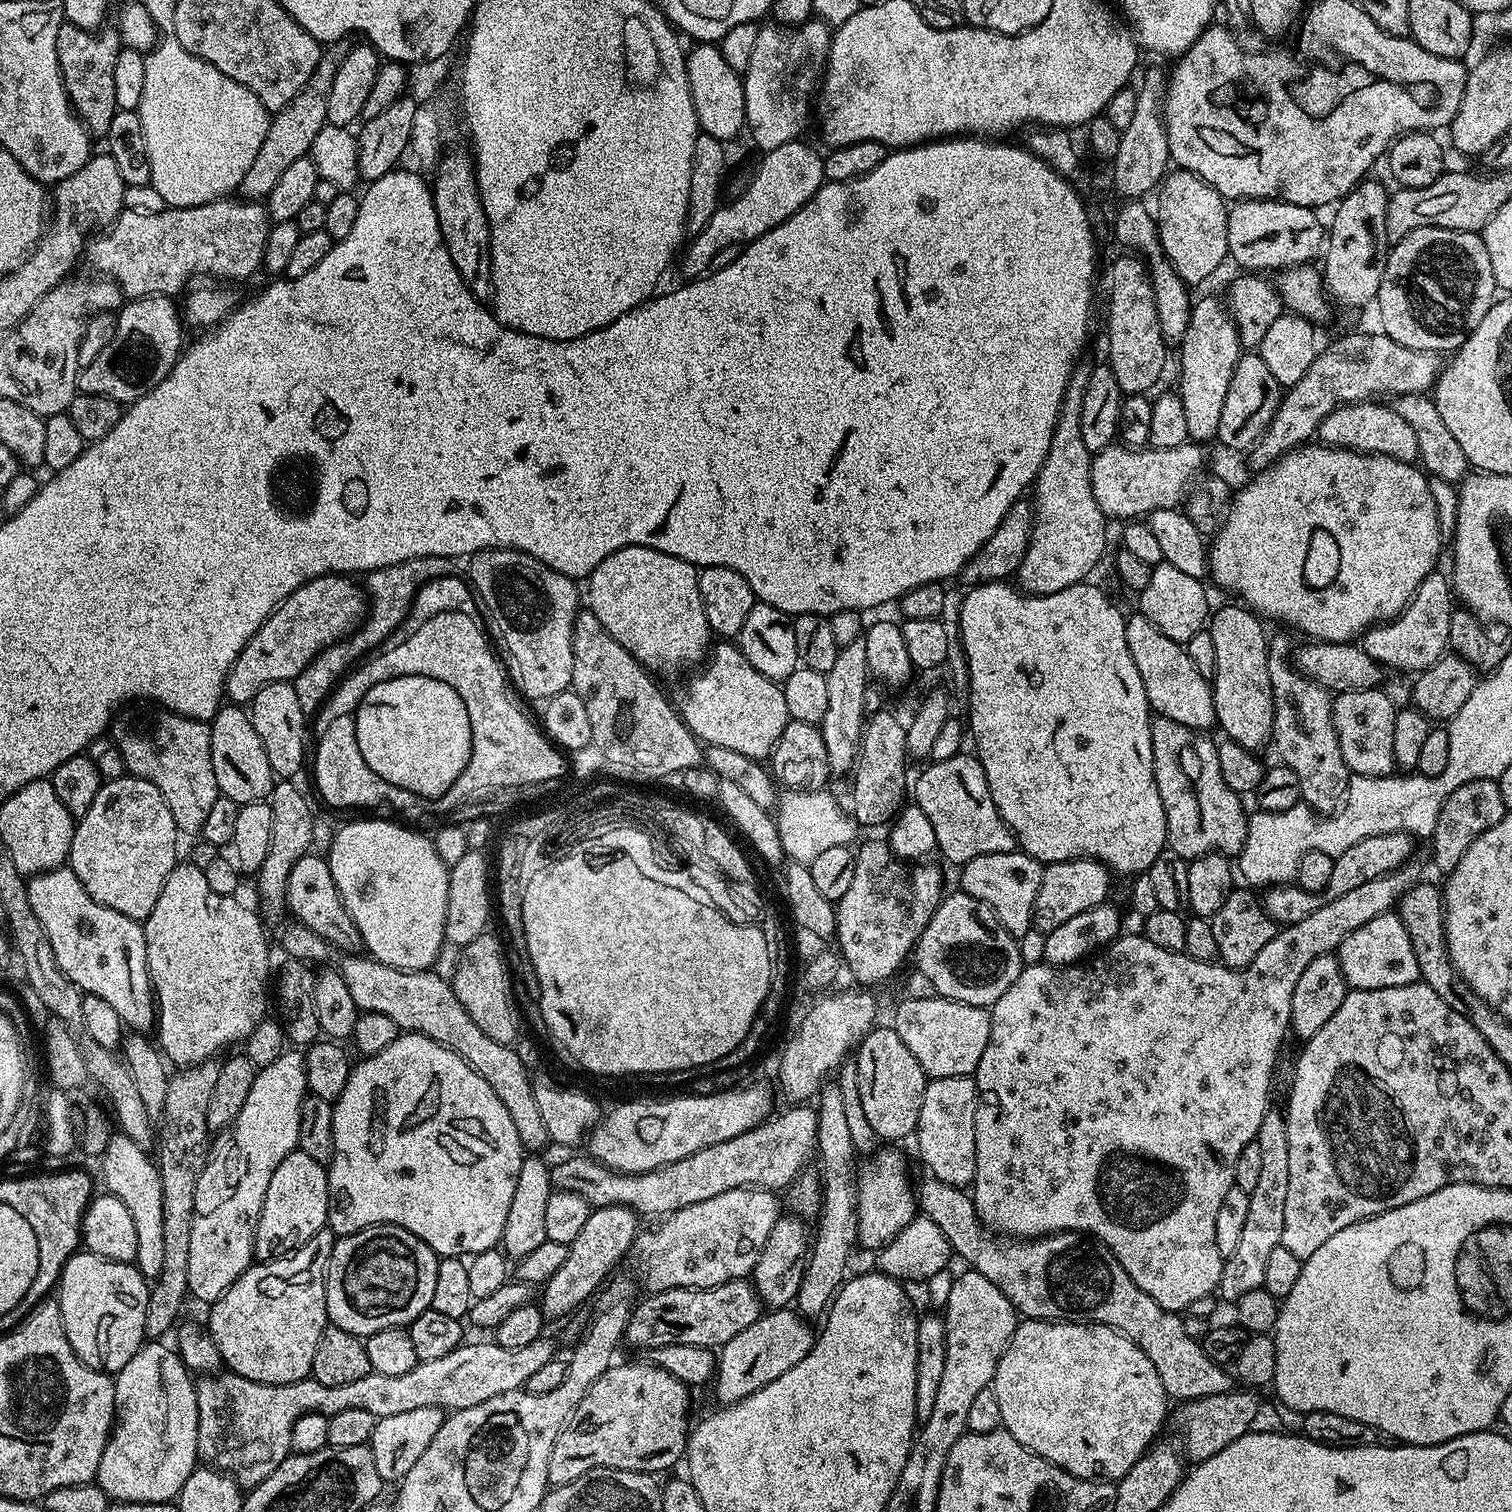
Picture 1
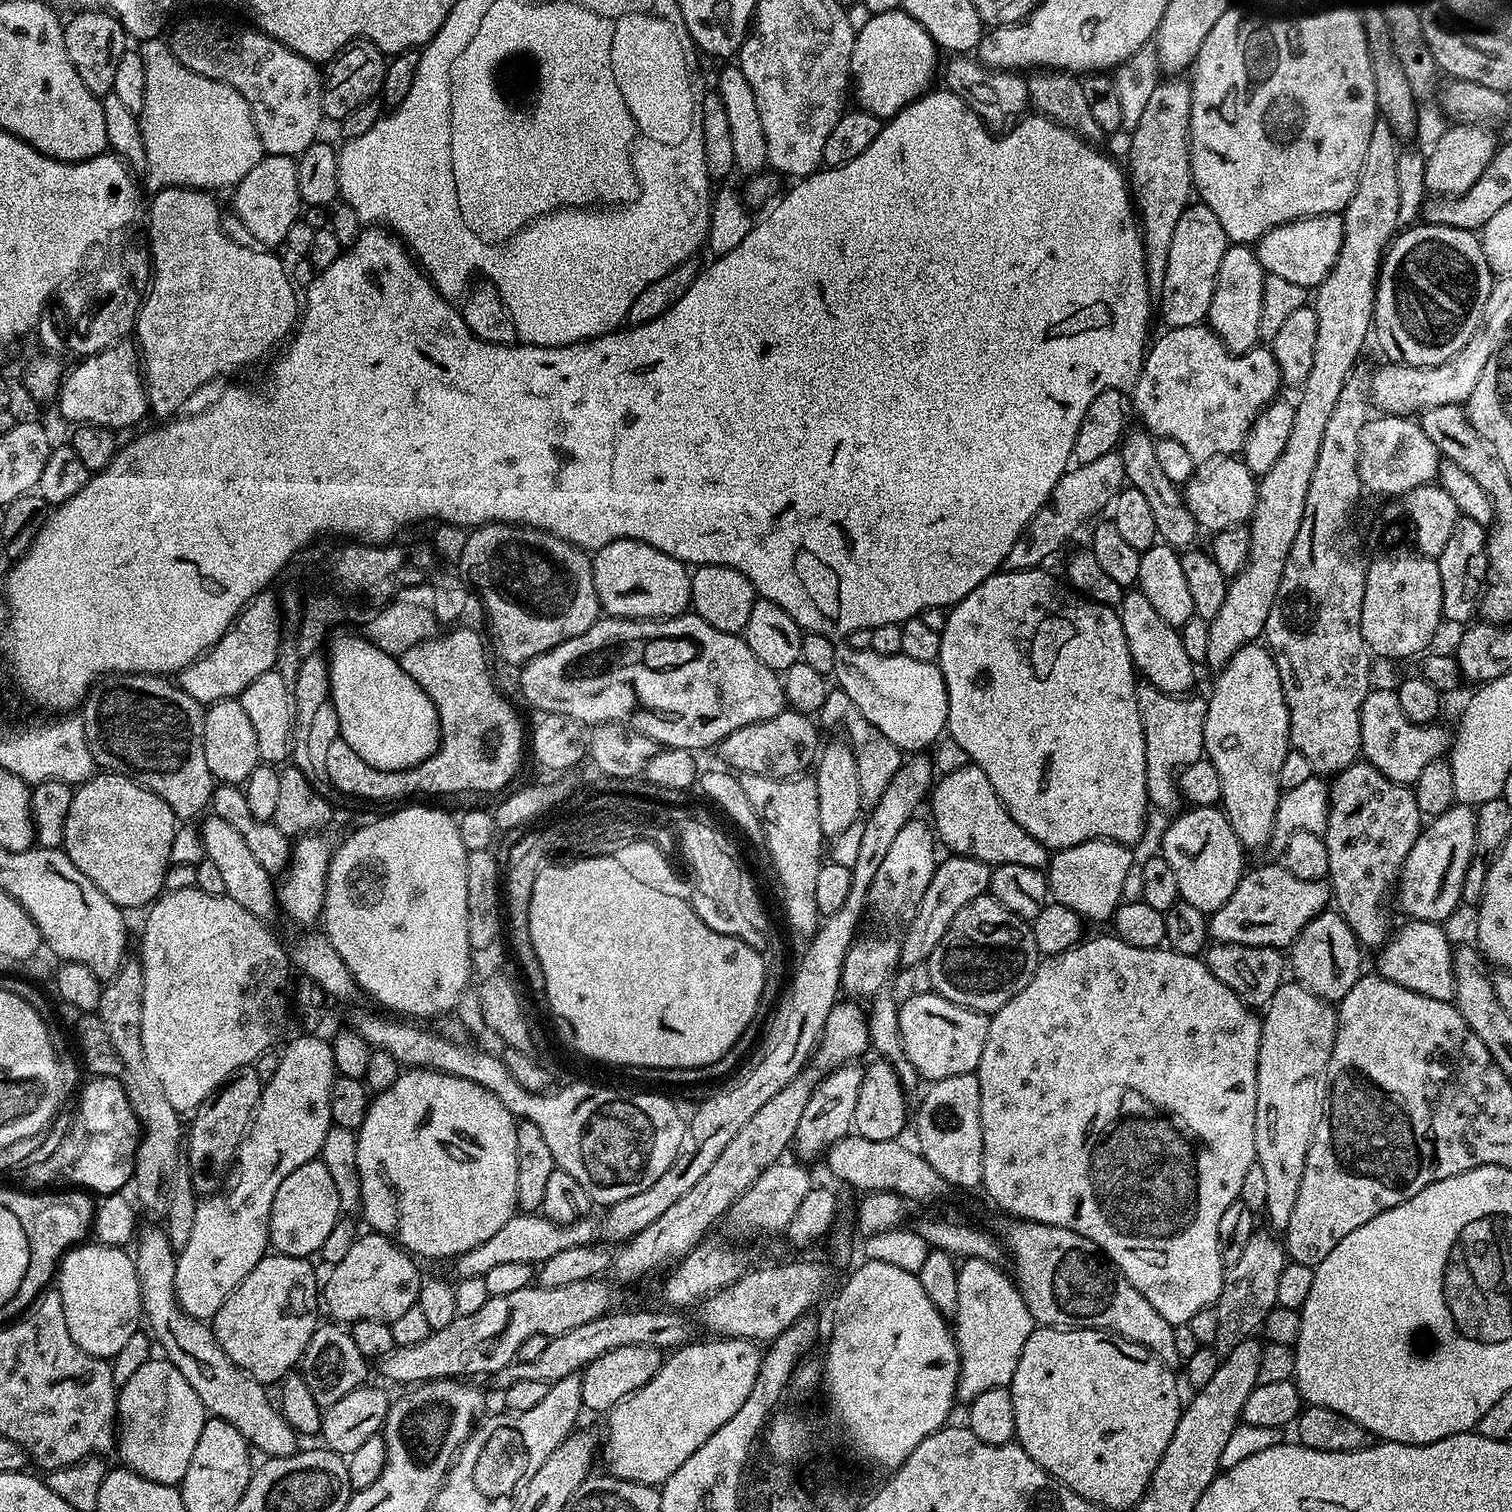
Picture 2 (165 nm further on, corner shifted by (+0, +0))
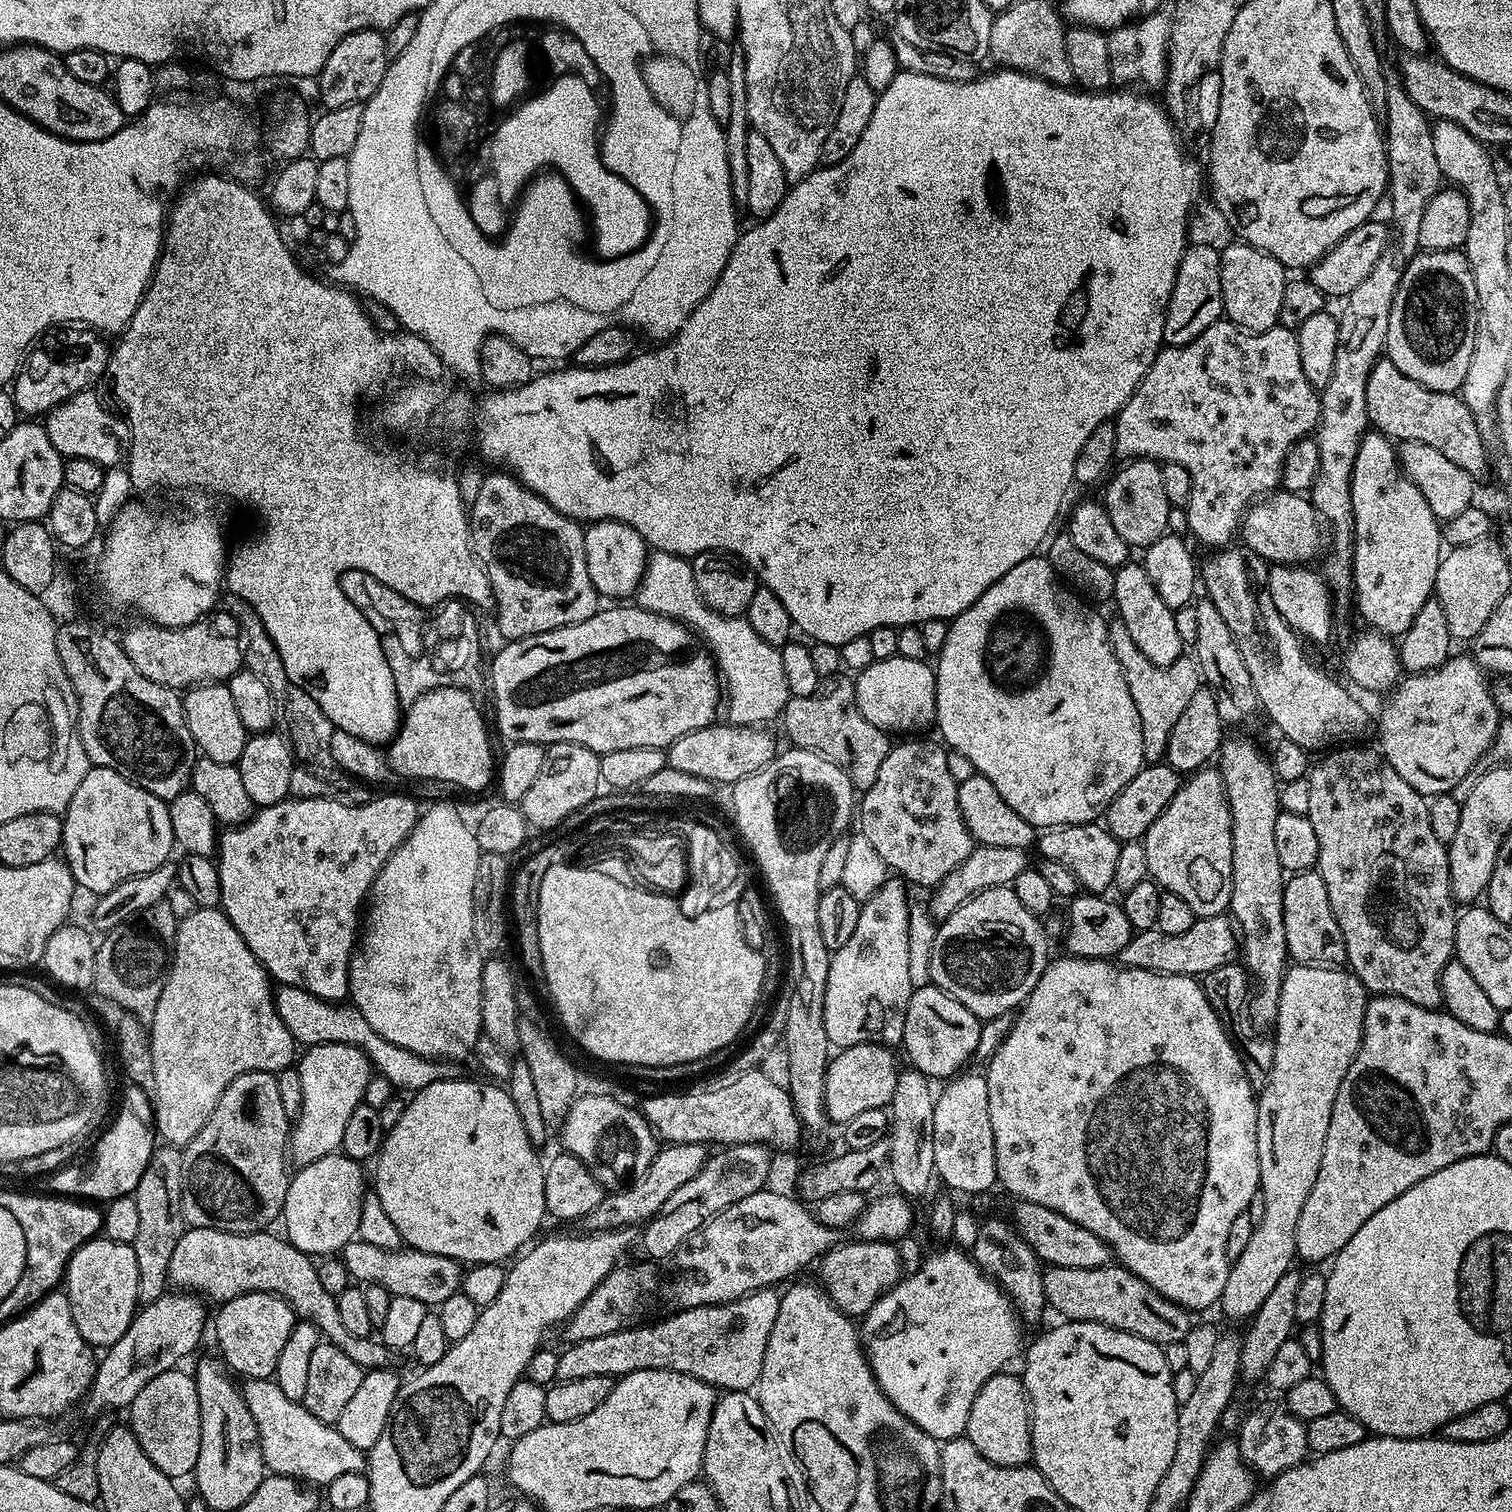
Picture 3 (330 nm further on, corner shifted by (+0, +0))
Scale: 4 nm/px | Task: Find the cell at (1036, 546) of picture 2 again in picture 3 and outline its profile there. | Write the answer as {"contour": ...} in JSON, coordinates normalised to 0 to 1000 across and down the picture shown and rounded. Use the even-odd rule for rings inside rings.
{"contour":[[[812,210],[803,213],[790,226],[782,229],[770,229],[763,237],[761,245],[757,247],[755,253],[750,258],[750,261],[742,269],[742,271],[737,276],[738,282],[738,301],[741,303],[756,303],[765,306],[772,306],[784,308],[787,313],[788,329],[784,337],[784,347],[786,353],[789,353],[796,360],[800,360],[800,363],[807,364],[814,360],[815,356],[818,356],[821,349],[823,339],[827,334],[834,330],[837,327],[846,323],[849,313],[849,306],[853,298],[860,291],[867,289],[873,280],[873,259],[864,250],[861,245],[861,236],[858,234],[858,224],[854,217],[843,216],[837,220],[824,220]]]}

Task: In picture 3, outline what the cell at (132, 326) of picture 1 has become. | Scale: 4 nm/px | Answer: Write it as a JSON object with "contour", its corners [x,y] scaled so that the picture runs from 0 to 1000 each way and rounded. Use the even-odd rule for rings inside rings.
{"contour":[[[61,258],[52,259],[44,267],[34,270],[28,278],[30,287],[33,292],[36,292],[36,298],[38,298],[43,303],[60,303],[60,306],[65,306],[69,310],[81,308],[85,296],[87,294],[85,281],[82,279],[74,280],[73,274],[66,268],[66,265],[62,260]]]}

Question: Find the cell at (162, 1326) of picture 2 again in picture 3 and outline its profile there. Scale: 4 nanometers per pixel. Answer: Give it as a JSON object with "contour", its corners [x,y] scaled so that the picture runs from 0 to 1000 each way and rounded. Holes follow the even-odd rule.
{"contour":[[[162,912],[160,915],[161,927],[165,930],[165,935],[168,937],[168,943],[171,943],[171,951],[173,956],[173,964],[175,972],[184,976],[194,976],[202,981],[216,983],[224,978],[224,976],[231,974],[239,974],[242,970],[242,963],[239,958],[231,956],[229,951],[226,951],[225,946],[219,942],[214,942],[198,926],[189,925],[187,919],[183,916],[182,912],[165,913]]]}

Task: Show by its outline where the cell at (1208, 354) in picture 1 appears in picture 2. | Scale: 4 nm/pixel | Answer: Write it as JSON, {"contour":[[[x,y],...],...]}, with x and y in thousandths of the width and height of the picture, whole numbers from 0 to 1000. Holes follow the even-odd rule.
{"contour":[[[815,161],[808,168],[808,176],[806,176],[804,191],[800,197],[800,205],[798,214],[802,220],[816,233],[826,233],[833,225],[832,213],[835,213],[835,192],[836,177],[832,173],[830,166],[824,161]]]}

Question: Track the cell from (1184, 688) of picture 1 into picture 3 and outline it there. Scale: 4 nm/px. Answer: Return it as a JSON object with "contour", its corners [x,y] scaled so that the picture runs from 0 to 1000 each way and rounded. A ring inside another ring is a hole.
{"contour":[[[747,372],[737,376],[737,393],[735,397],[739,404],[739,409],[747,417],[747,422],[750,422],[750,427],[763,438],[763,440],[774,440],[780,434],[784,433],[784,427],[782,422],[779,422],[779,417],[776,414],[777,404],[766,396],[766,390],[763,390],[763,385],[761,385],[761,380],[758,380],[756,372]]]}

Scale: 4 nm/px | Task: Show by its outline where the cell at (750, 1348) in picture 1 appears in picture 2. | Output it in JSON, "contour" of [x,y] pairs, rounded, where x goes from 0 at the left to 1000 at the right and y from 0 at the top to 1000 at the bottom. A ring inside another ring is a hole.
{"contour":[[[466,886],[468,886],[446,892],[425,919],[401,935],[402,953],[398,955],[401,976],[437,983],[490,932],[501,911],[503,890],[496,886]]]}

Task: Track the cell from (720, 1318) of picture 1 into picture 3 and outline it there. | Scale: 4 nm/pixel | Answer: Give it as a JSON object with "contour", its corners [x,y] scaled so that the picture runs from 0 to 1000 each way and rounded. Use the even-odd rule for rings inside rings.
{"contour":[[[563,819],[562,823],[554,822],[553,825],[545,829],[541,838],[542,849],[550,862],[564,872],[571,872],[580,858],[597,846],[595,826],[587,820]]]}

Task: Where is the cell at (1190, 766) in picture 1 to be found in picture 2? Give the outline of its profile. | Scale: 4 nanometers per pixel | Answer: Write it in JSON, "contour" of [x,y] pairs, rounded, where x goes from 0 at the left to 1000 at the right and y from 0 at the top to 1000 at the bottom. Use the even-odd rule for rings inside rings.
{"contour":[[[752,452],[753,472],[755,475],[758,491],[758,522],[764,536],[765,534],[767,537],[775,537],[774,538],[781,536],[782,527],[776,515],[776,509],[796,500],[796,478],[799,464],[796,460],[791,460],[769,458],[763,452]]]}

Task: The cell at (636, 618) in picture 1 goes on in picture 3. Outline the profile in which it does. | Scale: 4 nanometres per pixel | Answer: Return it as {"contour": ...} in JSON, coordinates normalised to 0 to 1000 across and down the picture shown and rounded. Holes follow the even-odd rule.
{"contour":[[[395,344],[386,349],[386,363],[388,364],[388,374],[390,377],[390,385],[393,385],[395,392],[399,394],[415,394],[423,390],[426,378],[429,374],[430,363],[426,356],[417,348],[408,344]]]}

